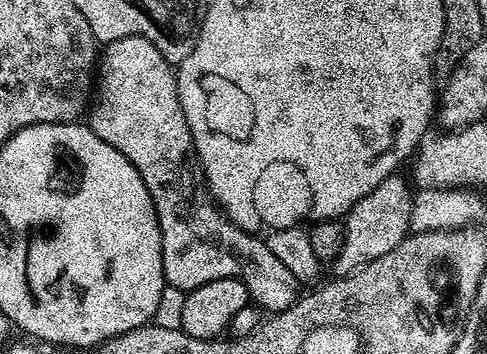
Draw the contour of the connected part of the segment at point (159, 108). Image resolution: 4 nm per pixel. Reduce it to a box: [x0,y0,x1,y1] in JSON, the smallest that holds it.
[89,35,301,309]

